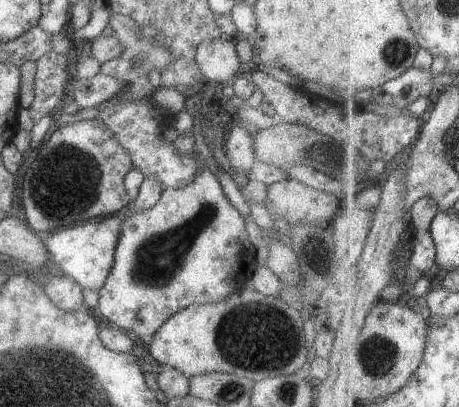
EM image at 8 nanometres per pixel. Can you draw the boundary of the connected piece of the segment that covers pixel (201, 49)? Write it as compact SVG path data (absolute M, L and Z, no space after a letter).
M205 40L196 47L194 57L204 81L228 84L240 66L234 40Z

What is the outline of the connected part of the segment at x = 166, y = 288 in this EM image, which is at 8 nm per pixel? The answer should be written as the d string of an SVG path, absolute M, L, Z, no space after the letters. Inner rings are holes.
M205 162L200 164L201 171L198 170L197 177L181 189L165 188L160 193L158 202L148 210L138 211L124 218L121 224L120 234L118 235L118 244L115 248L113 267L105 280L105 283L98 289L99 301L94 309L94 314L101 322L110 322L115 324L119 330L123 330L125 334L139 336L139 340L149 342L157 333L157 330L169 319L173 314L185 309L190 305L203 305L206 303L215 303L225 300L227 294L231 294L233 290L241 291L246 287L246 280L253 275L256 266L256 251L249 242L248 234L245 231L244 220L241 214L231 206L229 200L225 198L221 190L216 176L209 172Z

